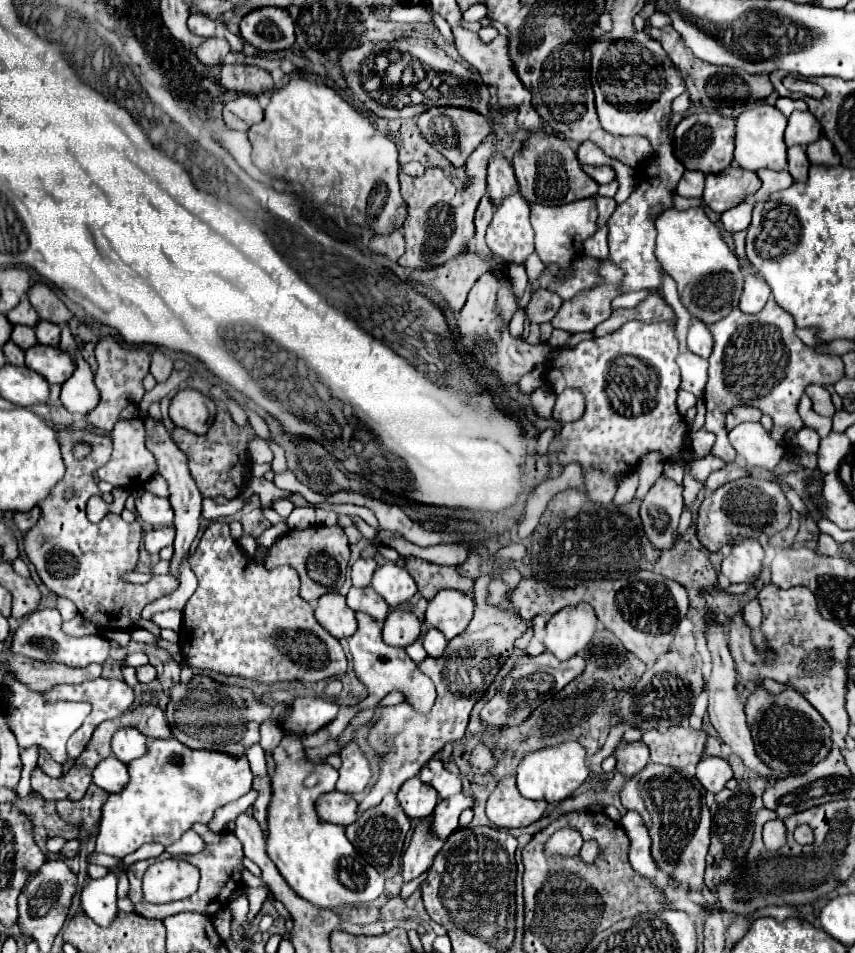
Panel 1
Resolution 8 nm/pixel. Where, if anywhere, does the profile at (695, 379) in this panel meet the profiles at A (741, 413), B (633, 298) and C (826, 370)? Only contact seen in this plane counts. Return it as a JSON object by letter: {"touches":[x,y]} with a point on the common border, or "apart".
{"A":"apart","B":"apart","C":{"touches":[707,378]}}

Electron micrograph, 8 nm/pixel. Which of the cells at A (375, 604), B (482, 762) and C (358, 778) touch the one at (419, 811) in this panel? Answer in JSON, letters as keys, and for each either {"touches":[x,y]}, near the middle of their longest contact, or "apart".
{"A":"apart","B":"apart","C":"apart"}

